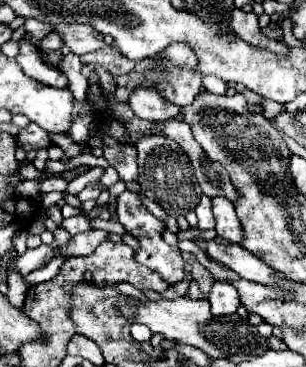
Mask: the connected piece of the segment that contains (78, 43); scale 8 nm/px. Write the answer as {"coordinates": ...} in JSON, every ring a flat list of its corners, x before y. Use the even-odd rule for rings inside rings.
{"coordinates":[[73,22,73,24,59,24,55,28,61,34,61,38,65,40,65,46,69,46,69,50,77,56,105,46,103,34,97,32,91,24,75,24]]}

